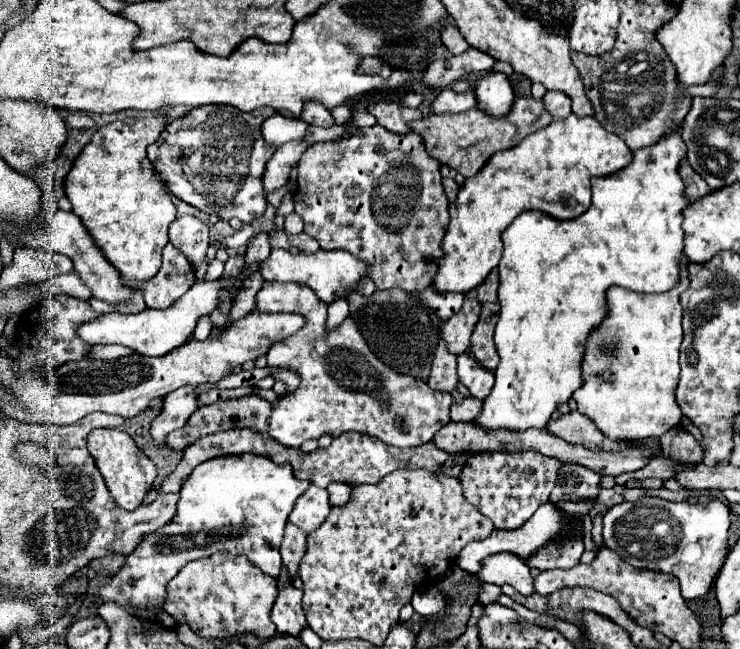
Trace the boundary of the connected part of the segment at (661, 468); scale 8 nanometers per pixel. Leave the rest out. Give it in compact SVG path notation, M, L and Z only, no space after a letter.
M650 460L646 464L646 468L640 468L636 472L626 472L626 474L620 474L616 478L616 482L622 486L626 484L630 478L636 478L636 480L642 480L642 478L660 478L660 480L668 480L668 478L674 478L674 468L670 462L666 460Z

